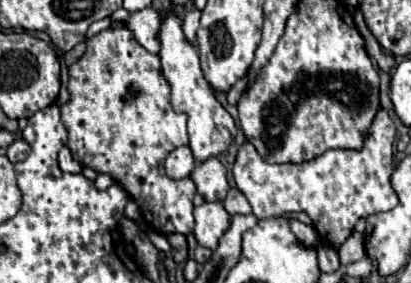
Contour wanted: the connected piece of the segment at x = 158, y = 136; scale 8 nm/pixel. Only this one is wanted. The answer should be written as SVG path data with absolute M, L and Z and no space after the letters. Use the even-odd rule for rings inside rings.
M127 26L107 28L95 34L93 38L85 40L85 54L69 66L69 82L67 90L71 94L71 102L59 106L61 122L69 132L69 150L73 158L97 174L109 174L127 194L131 200L139 204L139 212L149 228L157 234L191 234L193 232L193 196L197 192L193 180L171 180L165 176L163 162L167 154L179 146L189 142L187 138L187 116L177 114L169 104L169 86L161 74L159 56L147 52L139 42L133 38ZM129 92L135 92L133 100L125 100Z

